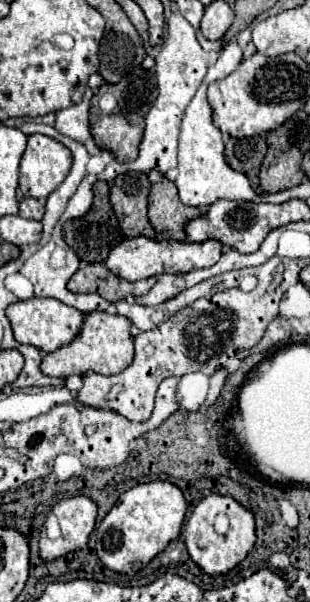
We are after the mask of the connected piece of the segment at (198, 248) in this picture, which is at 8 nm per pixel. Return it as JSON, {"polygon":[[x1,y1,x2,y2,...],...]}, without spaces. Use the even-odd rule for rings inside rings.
{"polygon":[[144,236,126,238,118,246,114,246,104,260,104,266,116,274,118,278,124,278,128,282,136,282,142,278,150,278,156,274,186,274,198,268,210,268,220,260,222,244,218,240,206,240,206,242,178,242,178,240,148,240]]}

